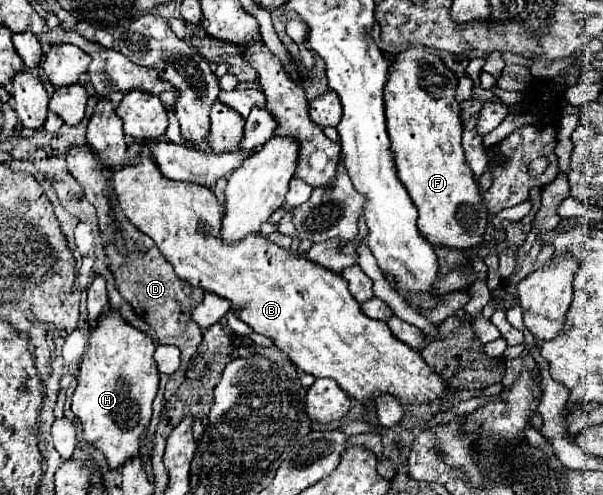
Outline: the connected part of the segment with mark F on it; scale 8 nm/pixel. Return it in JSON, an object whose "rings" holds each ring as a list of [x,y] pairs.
{"rings":[[[413,44],[405,52],[395,56],[393,70],[387,76],[385,84],[385,118],[387,132],[391,138],[391,154],[395,162],[397,176],[401,184],[407,188],[413,204],[419,210],[417,228],[431,244],[443,244],[451,248],[473,248],[487,240],[487,208],[483,208],[483,200],[479,194],[479,186],[475,184],[475,176],[465,162],[461,148],[463,124],[459,116],[459,102],[455,100],[457,76],[449,74],[439,56],[429,54],[429,48],[423,44]]]}

